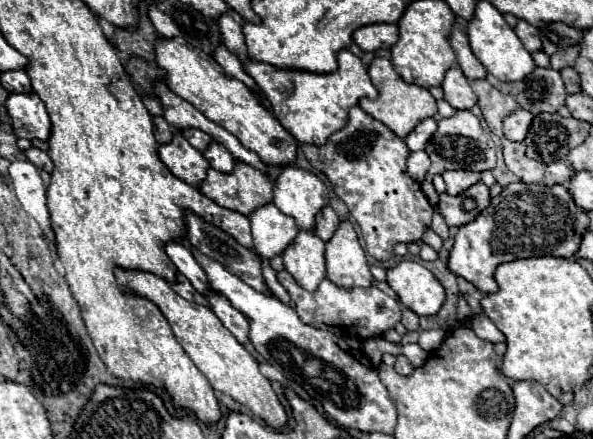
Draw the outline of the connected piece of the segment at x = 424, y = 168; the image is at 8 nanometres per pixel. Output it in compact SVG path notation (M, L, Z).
M418 150L418 152L410 152L408 156L408 172L414 180L418 182L424 182L424 176L428 172L428 166L430 166L430 158L424 150Z

